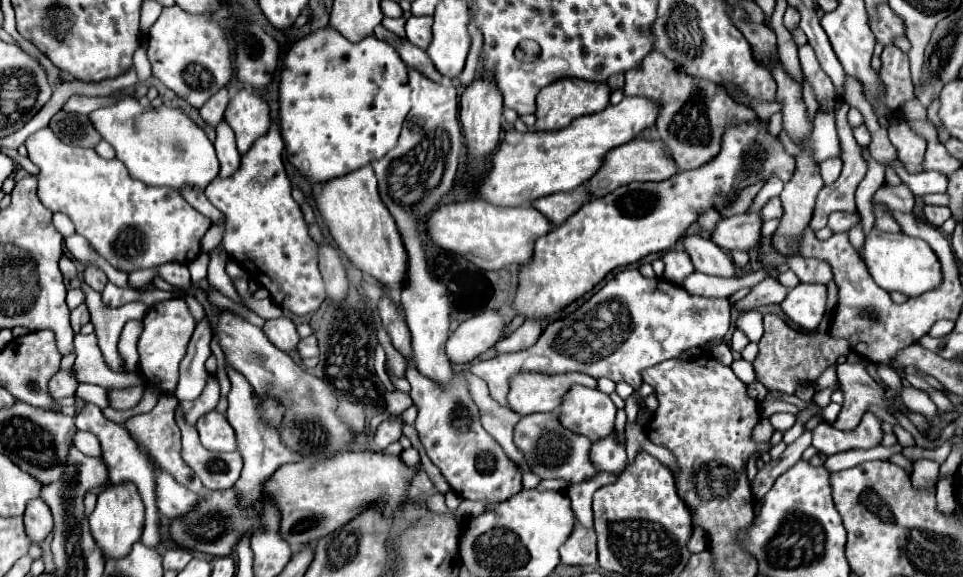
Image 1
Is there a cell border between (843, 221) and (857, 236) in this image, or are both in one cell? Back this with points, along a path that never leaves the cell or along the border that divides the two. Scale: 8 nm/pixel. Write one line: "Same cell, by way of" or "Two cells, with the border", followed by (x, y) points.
Two cells, with the border (848, 232), (849, 229), (852, 229), (858, 223), (858, 220), (860, 218)

